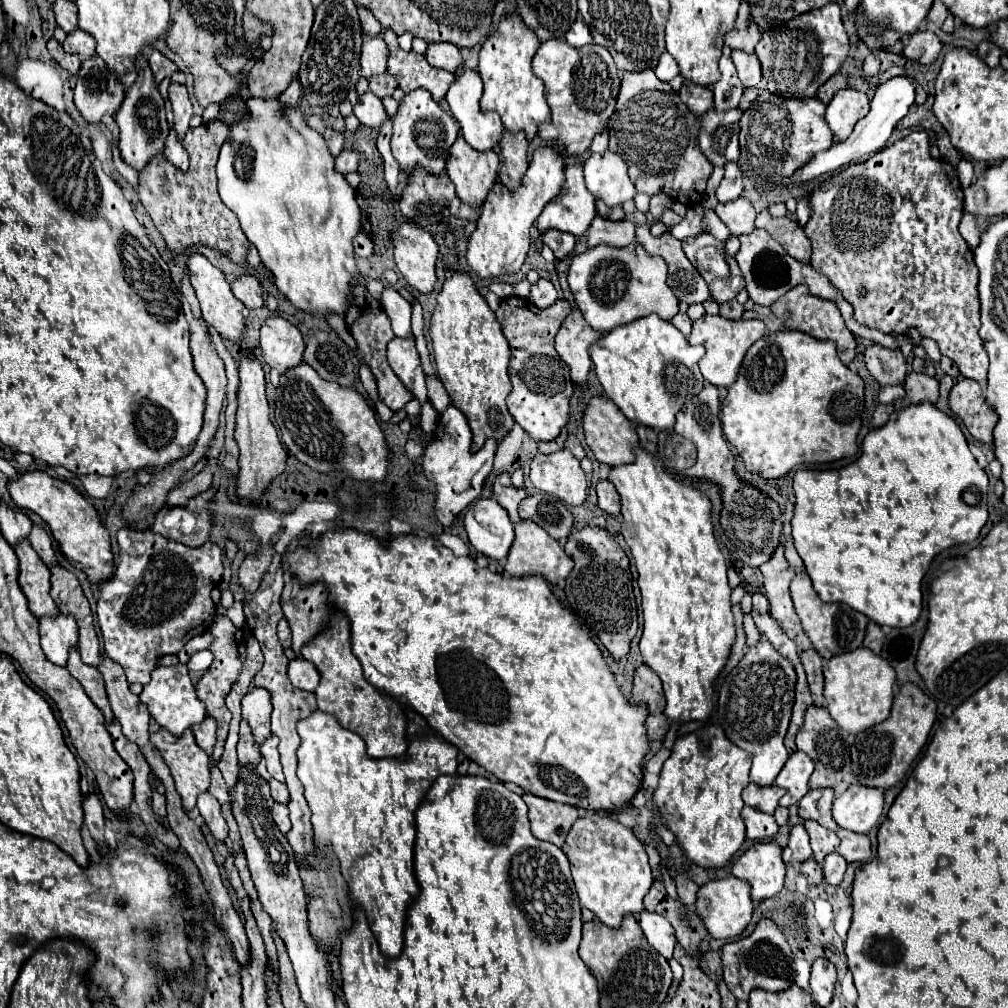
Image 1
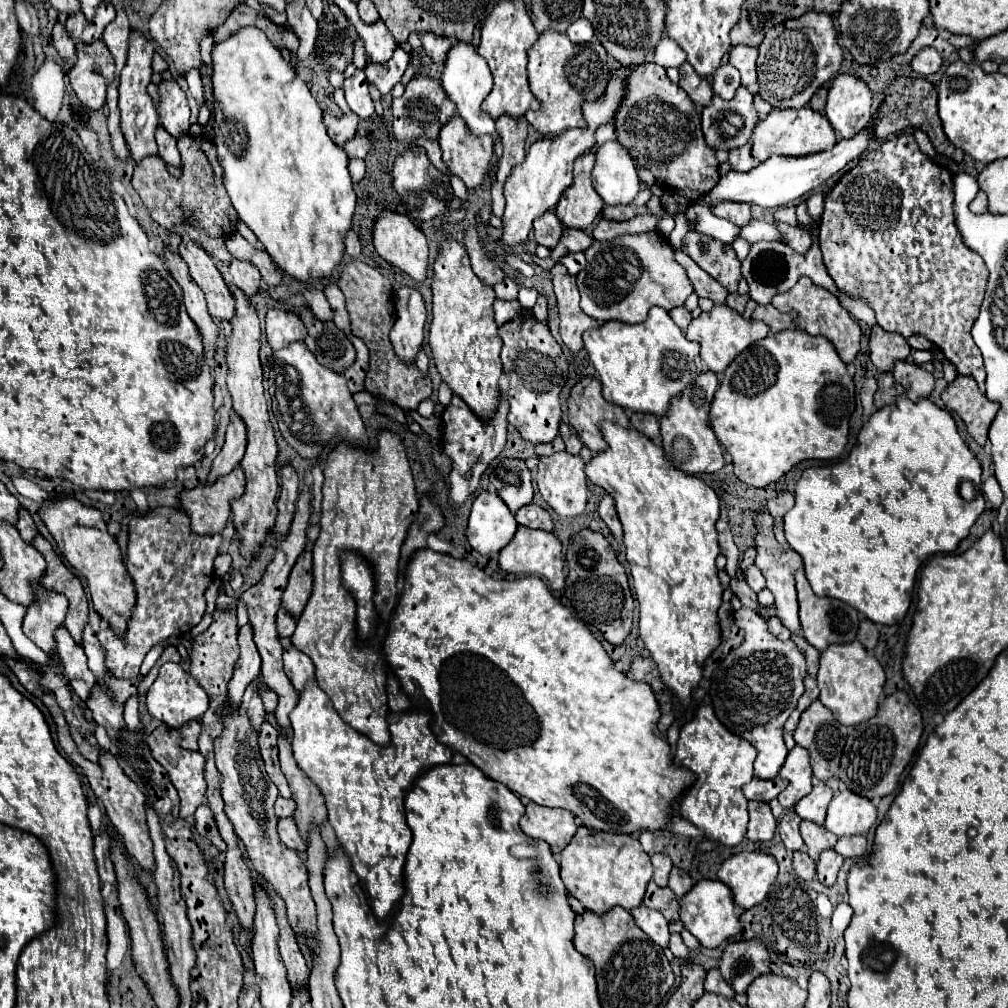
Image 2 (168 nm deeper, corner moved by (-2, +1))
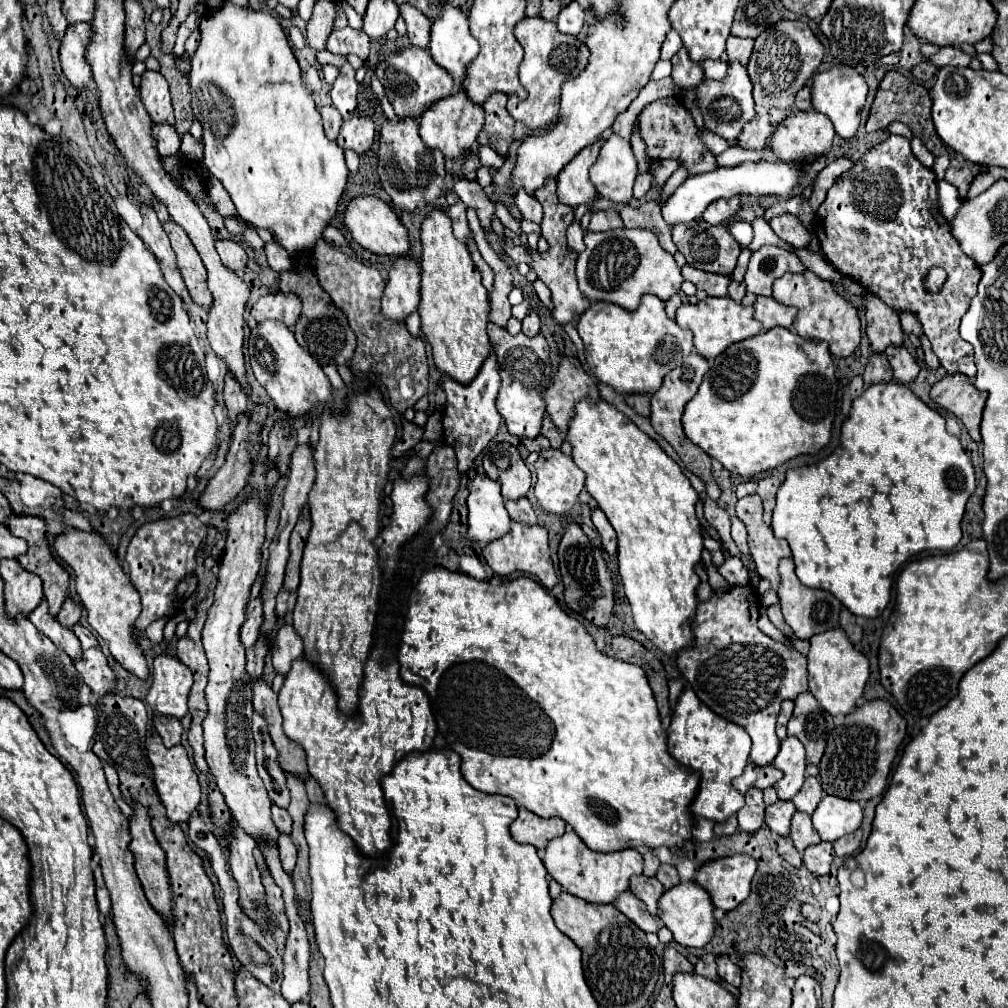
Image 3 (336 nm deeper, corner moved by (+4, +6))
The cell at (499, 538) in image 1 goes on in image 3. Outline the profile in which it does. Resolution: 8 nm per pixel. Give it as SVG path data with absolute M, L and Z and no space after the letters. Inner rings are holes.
M474 478L468 496L468 538L480 546L504 536L510 528L500 484L490 478Z

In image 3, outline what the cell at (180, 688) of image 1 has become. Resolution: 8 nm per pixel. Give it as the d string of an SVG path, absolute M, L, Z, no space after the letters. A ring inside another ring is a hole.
M156 656L152 666L152 684L146 694L150 708L162 716L182 718L188 714L188 692L194 684L192 672L178 658Z

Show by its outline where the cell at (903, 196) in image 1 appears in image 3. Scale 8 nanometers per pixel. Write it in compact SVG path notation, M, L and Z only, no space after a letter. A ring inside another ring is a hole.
M890 134L884 142L870 148L848 172L844 172L834 186L828 190L826 200L820 204L816 218L812 222L814 234L818 236L820 248L838 272L854 278L862 284L868 292L876 294L884 304L888 304L898 314L912 312L922 322L926 338L932 342L932 350L940 358L940 364L946 368L948 374L966 374L968 378L976 376L974 352L972 344L962 340L958 328L962 316L970 308L970 300L976 296L976 286L982 278L980 266L970 258L964 256L960 244L950 232L950 224L940 216L938 208L938 188L936 188L936 174L932 168L926 168L922 162L916 160L910 148L910 140ZM930 268L944 268L948 278L940 292L928 292L924 280Z

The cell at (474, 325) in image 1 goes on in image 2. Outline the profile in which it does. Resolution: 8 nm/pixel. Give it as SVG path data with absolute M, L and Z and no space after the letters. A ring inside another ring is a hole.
M452 237L444 239L434 261L432 323L428 343L442 381L446 381L448 387L458 397L462 397L468 407L482 419L494 415L500 395L498 379L502 375L502 341L498 337L498 327L492 311L494 299L494 289L474 275L464 245Z

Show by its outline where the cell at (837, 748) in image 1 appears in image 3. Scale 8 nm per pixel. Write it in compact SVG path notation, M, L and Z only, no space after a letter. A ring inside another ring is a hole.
M810 692L800 694L794 704L796 708L788 722L788 736L796 736L804 744L808 764L818 764L824 756L826 738L834 728L834 720Z

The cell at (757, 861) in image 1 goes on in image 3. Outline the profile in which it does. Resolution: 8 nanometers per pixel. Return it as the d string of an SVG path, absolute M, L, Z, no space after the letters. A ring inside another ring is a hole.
M736 854L702 864L694 876L694 882L710 892L716 908L728 912L748 898L754 874L756 860L748 854Z

